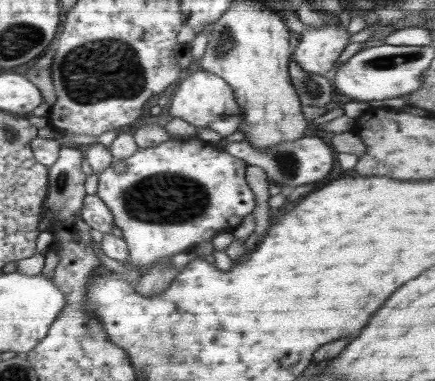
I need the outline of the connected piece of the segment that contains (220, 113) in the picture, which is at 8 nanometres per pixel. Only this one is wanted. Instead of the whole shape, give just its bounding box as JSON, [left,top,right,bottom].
[170,68,244,138]

